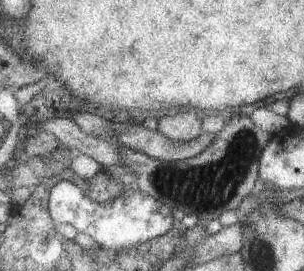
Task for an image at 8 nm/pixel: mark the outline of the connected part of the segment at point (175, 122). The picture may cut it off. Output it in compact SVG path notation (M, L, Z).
M194 109L164 116L159 123L159 130L173 140L189 142L206 133L204 118L199 111Z

